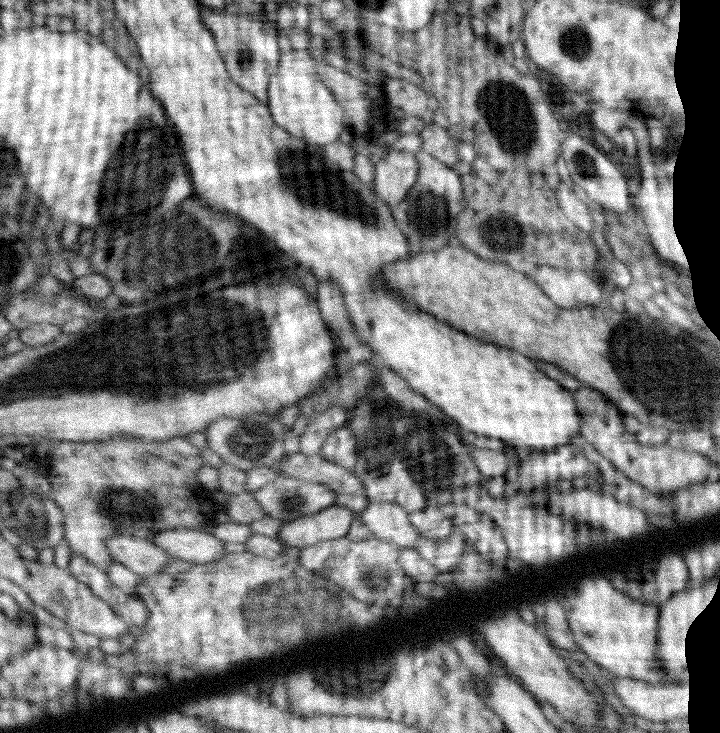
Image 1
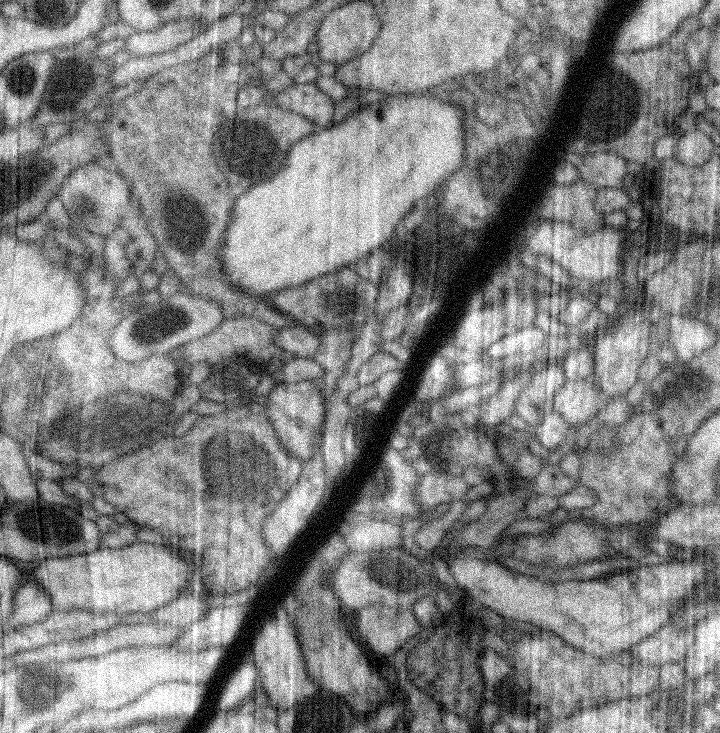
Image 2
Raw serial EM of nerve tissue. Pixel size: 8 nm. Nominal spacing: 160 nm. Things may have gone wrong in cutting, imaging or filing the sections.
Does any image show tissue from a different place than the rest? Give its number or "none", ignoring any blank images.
none

